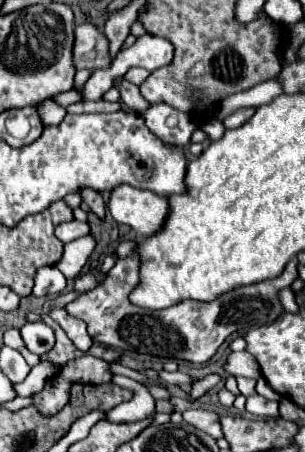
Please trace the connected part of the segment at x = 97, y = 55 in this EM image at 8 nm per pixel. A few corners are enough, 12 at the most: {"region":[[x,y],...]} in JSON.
{"region":[[89,23],[75,27],[73,67],[109,67],[105,35]]}

